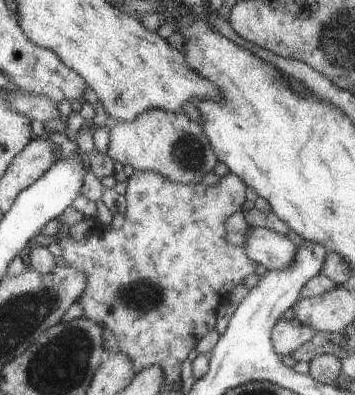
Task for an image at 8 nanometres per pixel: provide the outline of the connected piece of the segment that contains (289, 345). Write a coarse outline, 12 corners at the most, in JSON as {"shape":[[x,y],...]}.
{"shape":[[281,318],[272,342],[289,356],[317,333],[295,318]]}

